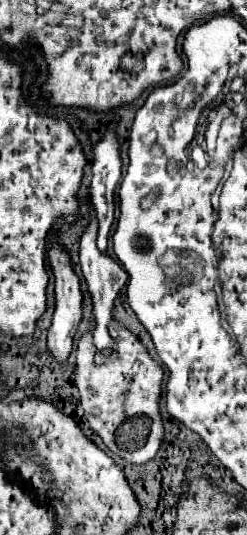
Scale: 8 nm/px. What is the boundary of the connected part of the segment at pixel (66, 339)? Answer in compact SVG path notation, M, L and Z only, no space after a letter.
M55 239L53 245L49 249L49 263L51 263L51 271L55 275L55 297L57 297L57 307L53 313L53 323L49 329L49 351L55 355L57 361L65 361L71 353L73 347L73 335L77 331L77 325L81 321L81 289L79 289L79 277L73 271L71 265L71 257L69 251L65 247L61 247Z

